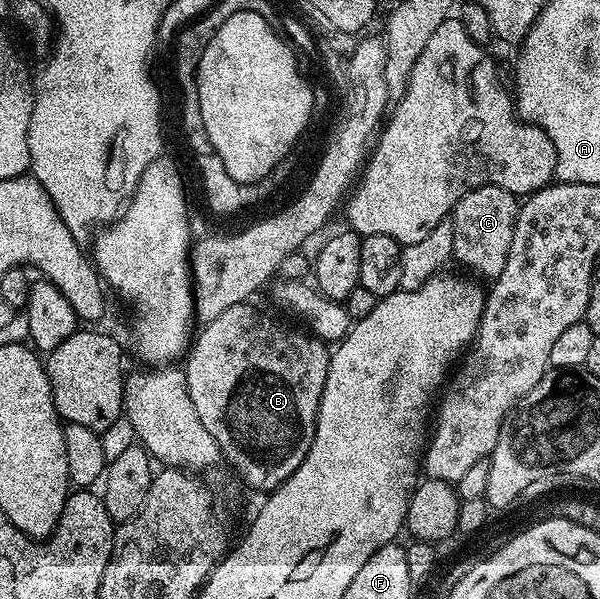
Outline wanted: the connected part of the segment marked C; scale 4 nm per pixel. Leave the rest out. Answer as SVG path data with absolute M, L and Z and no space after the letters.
M480 185L468 189L455 203L451 214L453 223L453 255L452 260L466 265L470 274L478 278L492 279L503 271L507 263L507 251L511 251L511 235L515 235L518 194L503 187Z

